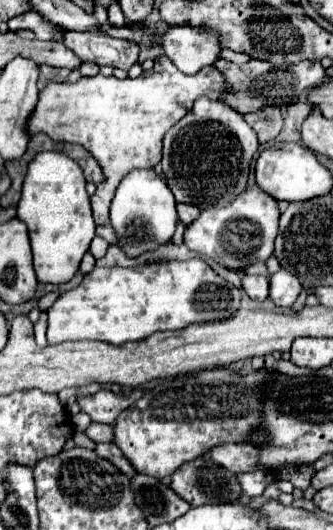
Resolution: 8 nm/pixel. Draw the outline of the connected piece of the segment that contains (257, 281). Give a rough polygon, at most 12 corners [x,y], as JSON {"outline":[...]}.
{"outline":[[243,276],[243,288],[253,300],[269,296],[267,276]]}

